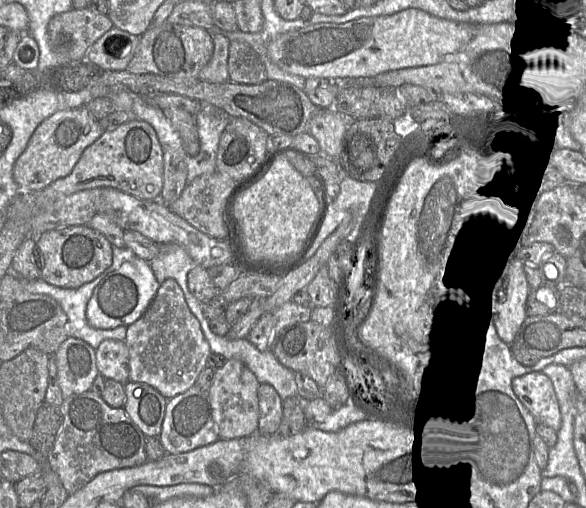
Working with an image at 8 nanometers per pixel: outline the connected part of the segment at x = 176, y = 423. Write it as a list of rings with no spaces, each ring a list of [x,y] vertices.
[[[194,385],[167,401],[162,430],[158,437],[166,454],[188,452],[211,444],[219,438],[218,428],[211,415],[208,391]]]

